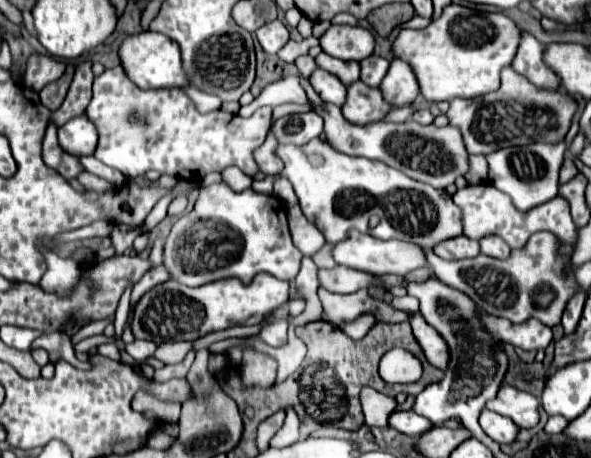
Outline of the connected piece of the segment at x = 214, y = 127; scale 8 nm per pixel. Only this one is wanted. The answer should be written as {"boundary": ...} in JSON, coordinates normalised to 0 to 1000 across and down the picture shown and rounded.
{"boundary":[[[201,142],[161,168],[157,216],[144,251],[168,286],[161,343],[178,347],[178,356],[184,347],[184,365],[215,365],[218,352],[218,365],[262,365],[262,373],[279,382],[327,395],[360,373],[374,378],[391,360],[401,360],[421,386],[438,378],[428,334],[448,312],[459,277],[459,242],[459,234],[445,234],[421,260],[377,238],[337,247],[330,225],[303,194],[239,199]]]}

